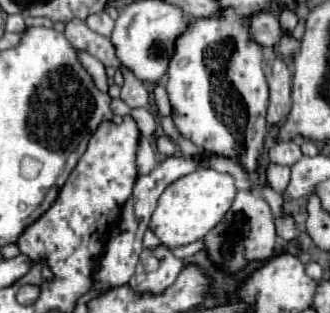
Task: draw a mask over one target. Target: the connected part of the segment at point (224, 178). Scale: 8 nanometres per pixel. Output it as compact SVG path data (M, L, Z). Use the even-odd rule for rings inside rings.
M198 168L176 182L172 182L158 200L158 208L152 214L150 230L160 238L160 242L168 248L178 248L182 244L190 244L202 240L206 232L210 232L228 212L238 188L234 186L234 178L230 174L220 174L210 168Z

